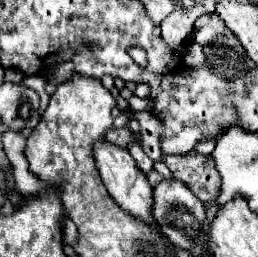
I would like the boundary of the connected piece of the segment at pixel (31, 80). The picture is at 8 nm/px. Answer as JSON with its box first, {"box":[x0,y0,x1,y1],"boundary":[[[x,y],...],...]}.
{"box":[21,76,49,116],"boundary":[[[25,76],[21,84],[23,84],[23,86],[33,88],[33,90],[39,94],[39,98],[41,98],[39,114],[43,116],[43,112],[45,112],[45,108],[47,108],[47,104],[49,104],[49,94],[47,94],[47,90],[45,90],[45,84],[47,84],[47,82],[45,82],[45,78],[43,78],[43,76]]]}

